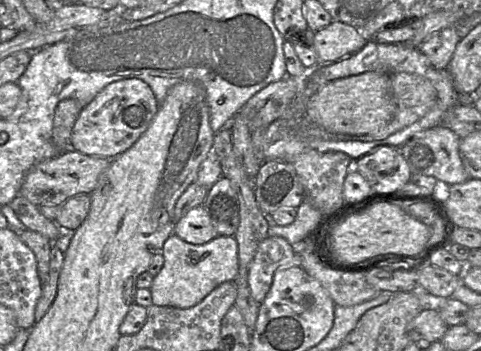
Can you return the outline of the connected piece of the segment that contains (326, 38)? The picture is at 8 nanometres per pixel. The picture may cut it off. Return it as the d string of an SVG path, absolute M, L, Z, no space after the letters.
M333 21L315 32L318 64L330 64L360 51L368 42L358 29Z

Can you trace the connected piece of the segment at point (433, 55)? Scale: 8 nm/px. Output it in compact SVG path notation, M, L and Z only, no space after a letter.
M455 27L446 28L427 39L418 49L438 69L447 69L461 37Z

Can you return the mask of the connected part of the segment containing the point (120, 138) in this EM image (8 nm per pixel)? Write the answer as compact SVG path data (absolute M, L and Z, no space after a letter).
M140 79L109 83L79 113L72 128L70 148L88 156L112 159L130 148L147 130L158 106L152 90Z

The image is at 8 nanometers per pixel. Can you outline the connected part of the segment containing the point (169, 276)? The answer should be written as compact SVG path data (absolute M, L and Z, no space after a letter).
M173 233L164 242L162 254L164 265L149 288L152 303L157 306L193 307L217 286L235 280L238 275L238 246L234 236L218 235L205 244L195 245Z

